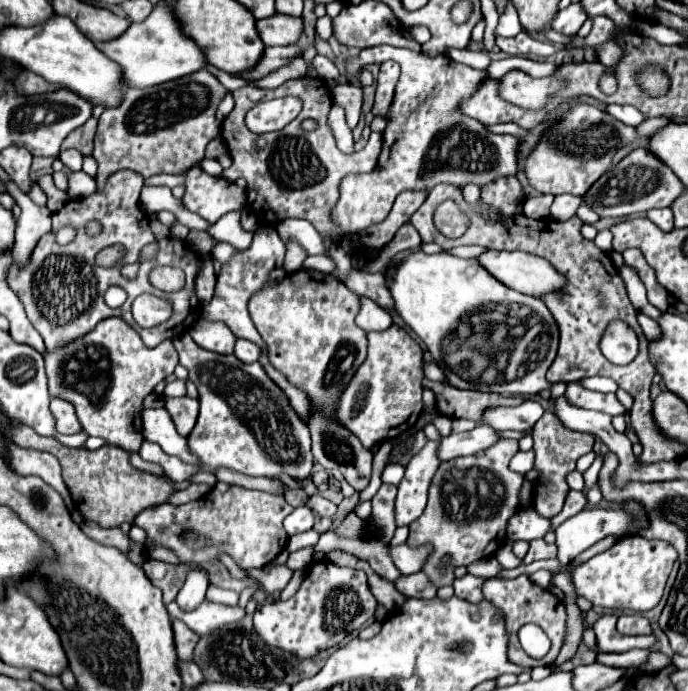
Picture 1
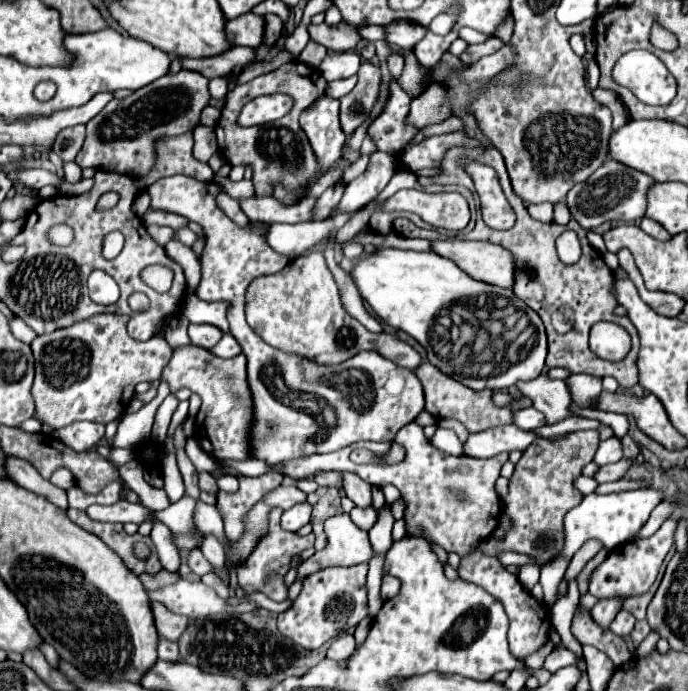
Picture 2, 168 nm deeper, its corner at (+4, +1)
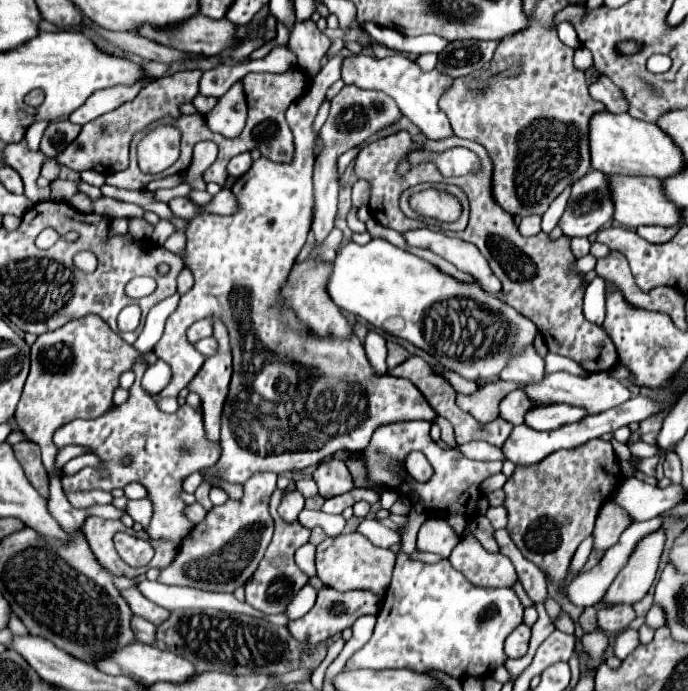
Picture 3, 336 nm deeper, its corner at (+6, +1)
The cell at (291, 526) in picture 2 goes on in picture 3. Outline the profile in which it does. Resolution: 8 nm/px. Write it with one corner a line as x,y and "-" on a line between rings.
286,490
280,506
278,506
278,514
288,520
288,522
294,522
300,514
300,510
304,508
304,496
300,490

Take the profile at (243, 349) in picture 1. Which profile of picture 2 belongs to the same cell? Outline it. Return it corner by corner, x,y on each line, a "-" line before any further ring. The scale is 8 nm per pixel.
224,334
222,336
222,340
214,346
214,350
212,350
212,354
216,354
216,356
220,356
220,358
234,358
234,356
238,356
242,352
242,348
240,348
240,344
234,340
234,336
230,336
230,334

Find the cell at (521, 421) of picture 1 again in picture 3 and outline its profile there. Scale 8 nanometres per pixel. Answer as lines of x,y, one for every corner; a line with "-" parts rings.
550,404
544,408
532,408
526,414
526,424
534,430
556,430
564,424
580,422
588,416
588,410
582,406
570,406
570,404

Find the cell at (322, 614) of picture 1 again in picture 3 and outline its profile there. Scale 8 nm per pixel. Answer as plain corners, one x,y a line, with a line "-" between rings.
324,588
318,592
318,600
316,600
314,608
308,614
304,614
302,618
292,620
288,624
288,630
300,642
318,644
334,634
340,634
344,628
350,628
364,614
376,616
380,612
380,606
382,606
382,598
372,592
336,592
334,588

